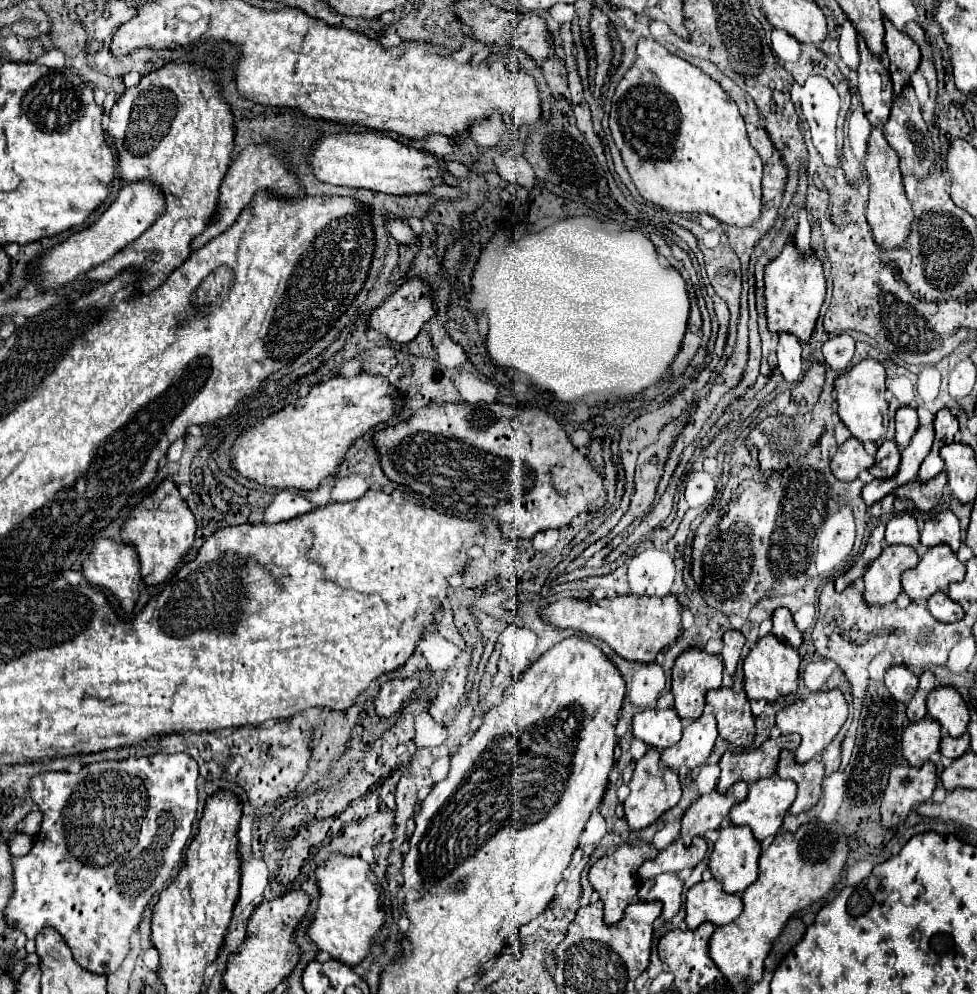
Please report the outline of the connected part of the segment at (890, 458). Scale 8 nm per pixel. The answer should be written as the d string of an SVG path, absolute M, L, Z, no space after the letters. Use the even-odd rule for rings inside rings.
M886 440L878 448L876 464L870 468L870 474L874 474L874 478L890 478L894 476L894 472L898 472L898 464L900 464L900 450L892 440Z

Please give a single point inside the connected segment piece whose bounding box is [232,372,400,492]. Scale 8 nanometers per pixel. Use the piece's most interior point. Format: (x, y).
(297, 448)

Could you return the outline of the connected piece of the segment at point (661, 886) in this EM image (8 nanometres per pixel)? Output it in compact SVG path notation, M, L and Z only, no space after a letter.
M662 874L656 878L650 878L642 884L638 890L640 900L660 900L662 902L662 920L668 922L680 912L682 904L682 882L678 880L676 874Z

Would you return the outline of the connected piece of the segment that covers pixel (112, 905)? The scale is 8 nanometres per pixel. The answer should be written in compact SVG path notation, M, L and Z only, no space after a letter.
M154 754L154 756L148 756L148 758L128 758L128 760L120 760L114 766L114 770L102 770L102 766L88 764L78 774L44 772L44 774L34 776L32 784L30 784L30 792L32 792L32 800L44 812L44 822L42 822L40 832L34 836L34 848L26 856L18 856L18 858L14 856L12 858L14 894L12 894L12 898L10 898L10 902L4 910L4 916L6 916L8 924L16 930L22 930L28 938L36 938L42 928L54 928L64 938L64 942L70 946L70 950L74 954L74 960L84 970L90 970L94 974L114 972L122 964L126 954L130 952L130 936L140 926L142 914L144 914L148 902L152 900L152 896L156 892L166 888L168 880L172 878L172 872L180 866L182 850L184 850L184 846L190 838L192 820L196 818L196 806L198 806L198 786L196 786L196 782L198 782L198 764L188 754Z

